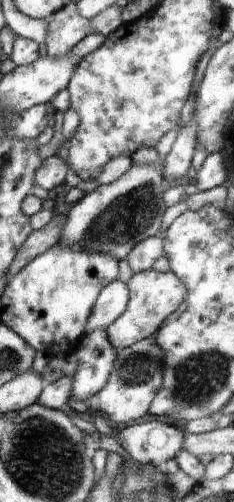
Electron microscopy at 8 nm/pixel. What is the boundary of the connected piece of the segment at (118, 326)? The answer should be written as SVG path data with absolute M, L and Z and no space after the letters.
M148 269L133 274L127 282L129 301L126 310L105 328L109 341L121 351L146 337L153 338L160 324L187 298L186 285L172 272L156 272Z

